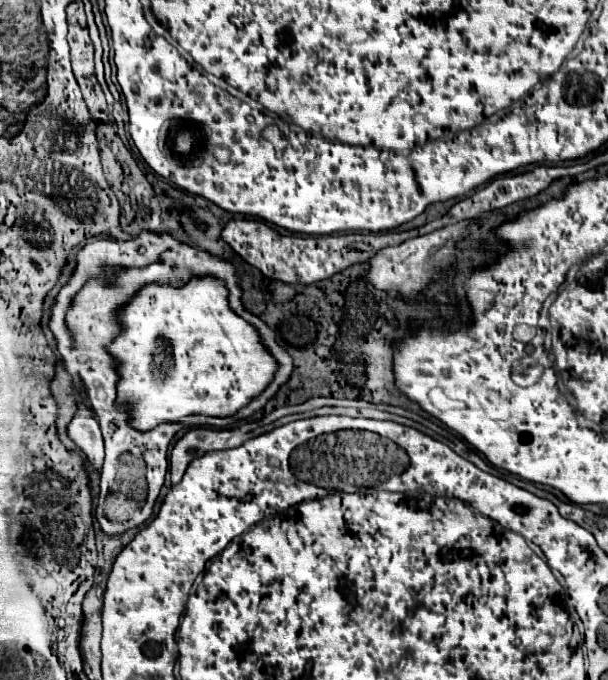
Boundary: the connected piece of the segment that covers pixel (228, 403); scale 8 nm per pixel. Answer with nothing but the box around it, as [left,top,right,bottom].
[107,274,279,432]

